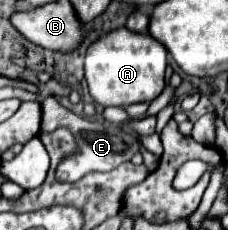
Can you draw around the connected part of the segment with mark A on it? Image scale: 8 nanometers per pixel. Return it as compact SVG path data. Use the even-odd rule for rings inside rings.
M116 28L102 34L88 46L86 52L86 82L90 96L100 106L130 106L138 102L152 102L164 90L166 48L150 34L136 34L128 28Z

